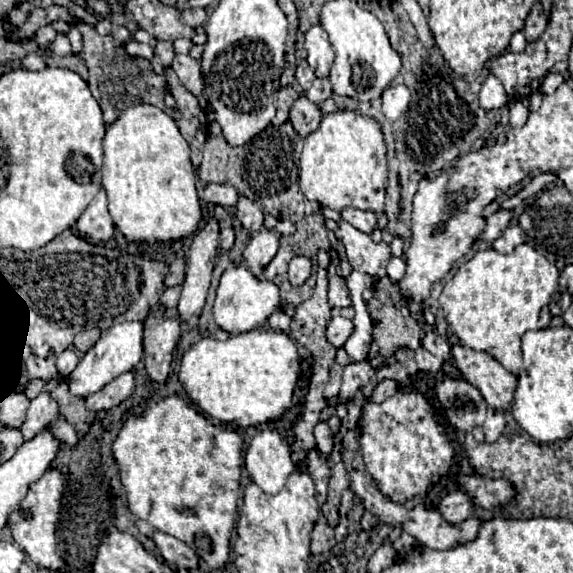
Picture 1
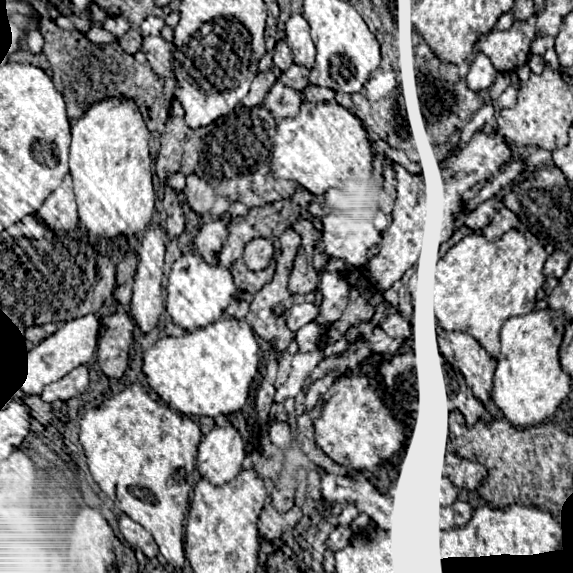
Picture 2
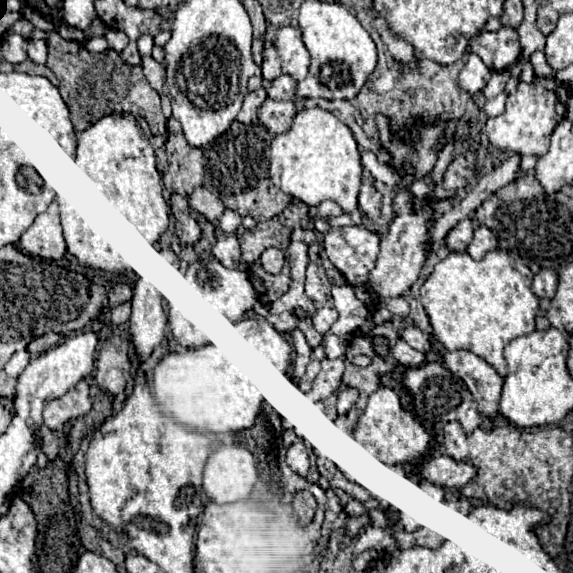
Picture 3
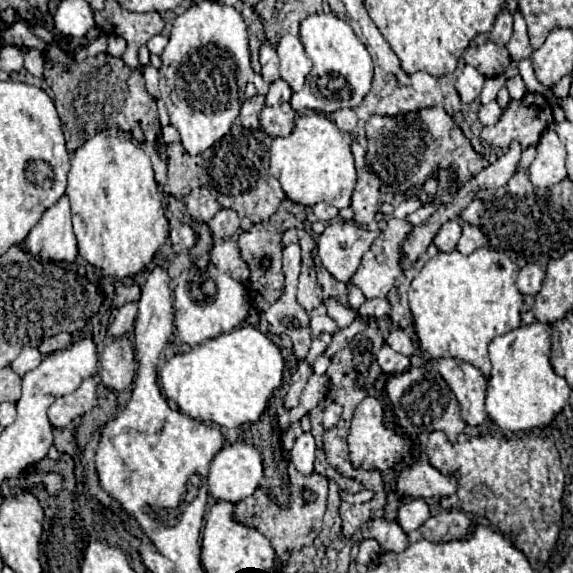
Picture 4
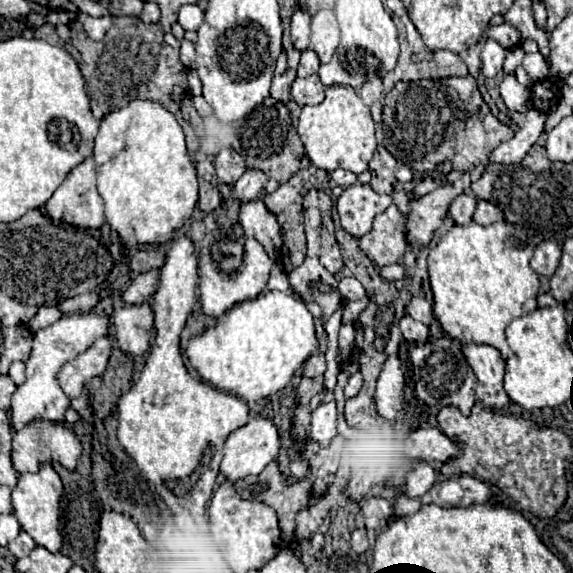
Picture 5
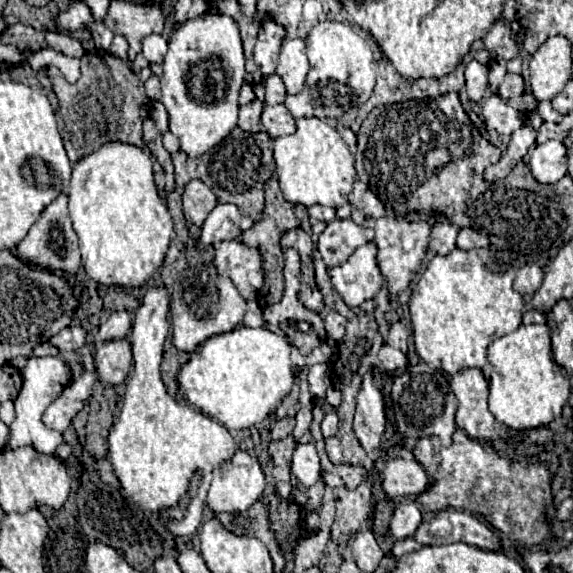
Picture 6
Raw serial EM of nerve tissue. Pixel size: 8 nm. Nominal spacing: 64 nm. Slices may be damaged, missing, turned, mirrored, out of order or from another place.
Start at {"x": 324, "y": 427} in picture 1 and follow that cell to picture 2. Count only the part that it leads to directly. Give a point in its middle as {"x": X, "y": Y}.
{"x": 281, "y": 434}

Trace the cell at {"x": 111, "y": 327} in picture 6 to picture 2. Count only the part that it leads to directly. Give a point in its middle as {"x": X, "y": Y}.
{"x": 124, "y": 295}

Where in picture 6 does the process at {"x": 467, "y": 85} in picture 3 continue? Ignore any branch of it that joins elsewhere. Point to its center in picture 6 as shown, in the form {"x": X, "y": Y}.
{"x": 477, "y": 80}

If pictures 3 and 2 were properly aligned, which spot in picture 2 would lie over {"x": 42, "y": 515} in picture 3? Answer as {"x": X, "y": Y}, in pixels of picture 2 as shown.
{"x": 43, "y": 471}

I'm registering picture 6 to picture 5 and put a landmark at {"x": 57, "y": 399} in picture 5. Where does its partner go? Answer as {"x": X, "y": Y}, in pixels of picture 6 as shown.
{"x": 45, "y": 437}

